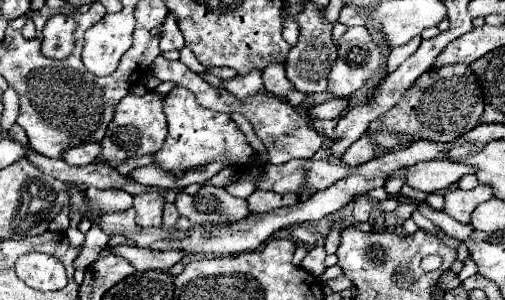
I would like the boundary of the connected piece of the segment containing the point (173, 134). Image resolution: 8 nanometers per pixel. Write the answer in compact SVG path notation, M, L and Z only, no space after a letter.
M178 86L166 96L164 114L168 118L168 136L164 140L162 150L158 150L154 158L156 158L156 166L164 168L166 172L182 174L190 168L214 160L226 160L230 166L244 166L248 158L254 154L250 144L246 142L246 136L240 132L236 122L230 120L228 114L202 108L196 102L196 96L186 88Z

